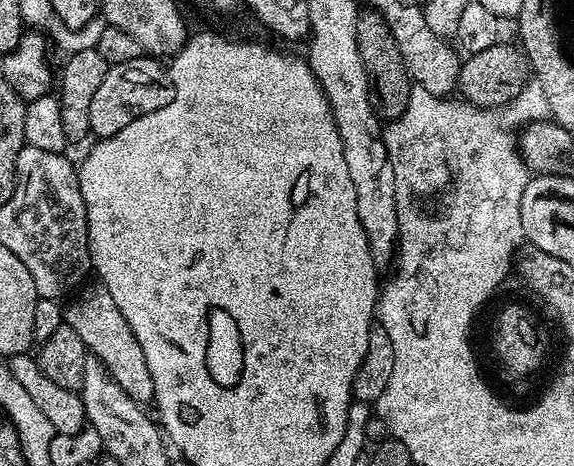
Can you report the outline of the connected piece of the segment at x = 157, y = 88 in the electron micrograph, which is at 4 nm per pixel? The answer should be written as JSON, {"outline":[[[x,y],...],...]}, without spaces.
{"outline":[[[143,56],[110,67],[92,100],[90,132],[95,139],[111,138],[120,128],[132,124],[132,120],[156,112],[174,99],[171,75],[158,62],[161,61],[157,57]]]}

